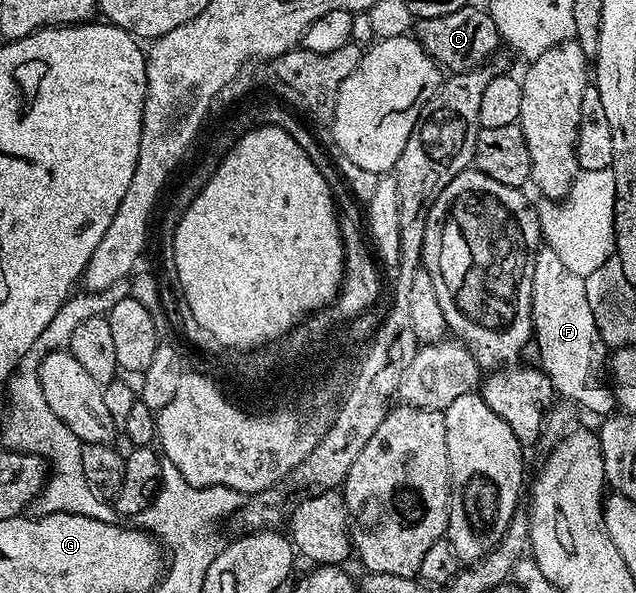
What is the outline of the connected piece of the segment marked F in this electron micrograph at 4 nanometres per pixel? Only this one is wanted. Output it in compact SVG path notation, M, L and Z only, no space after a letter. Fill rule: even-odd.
M546 244L538 249L535 260L531 280L531 316L532 341L535 346L537 342L536 361L551 380L554 391L565 397L562 399L572 400L582 411L590 410L600 416L614 413L615 399L607 381L607 347L603 336L599 336L599 328L595 328L585 280L572 273Z

